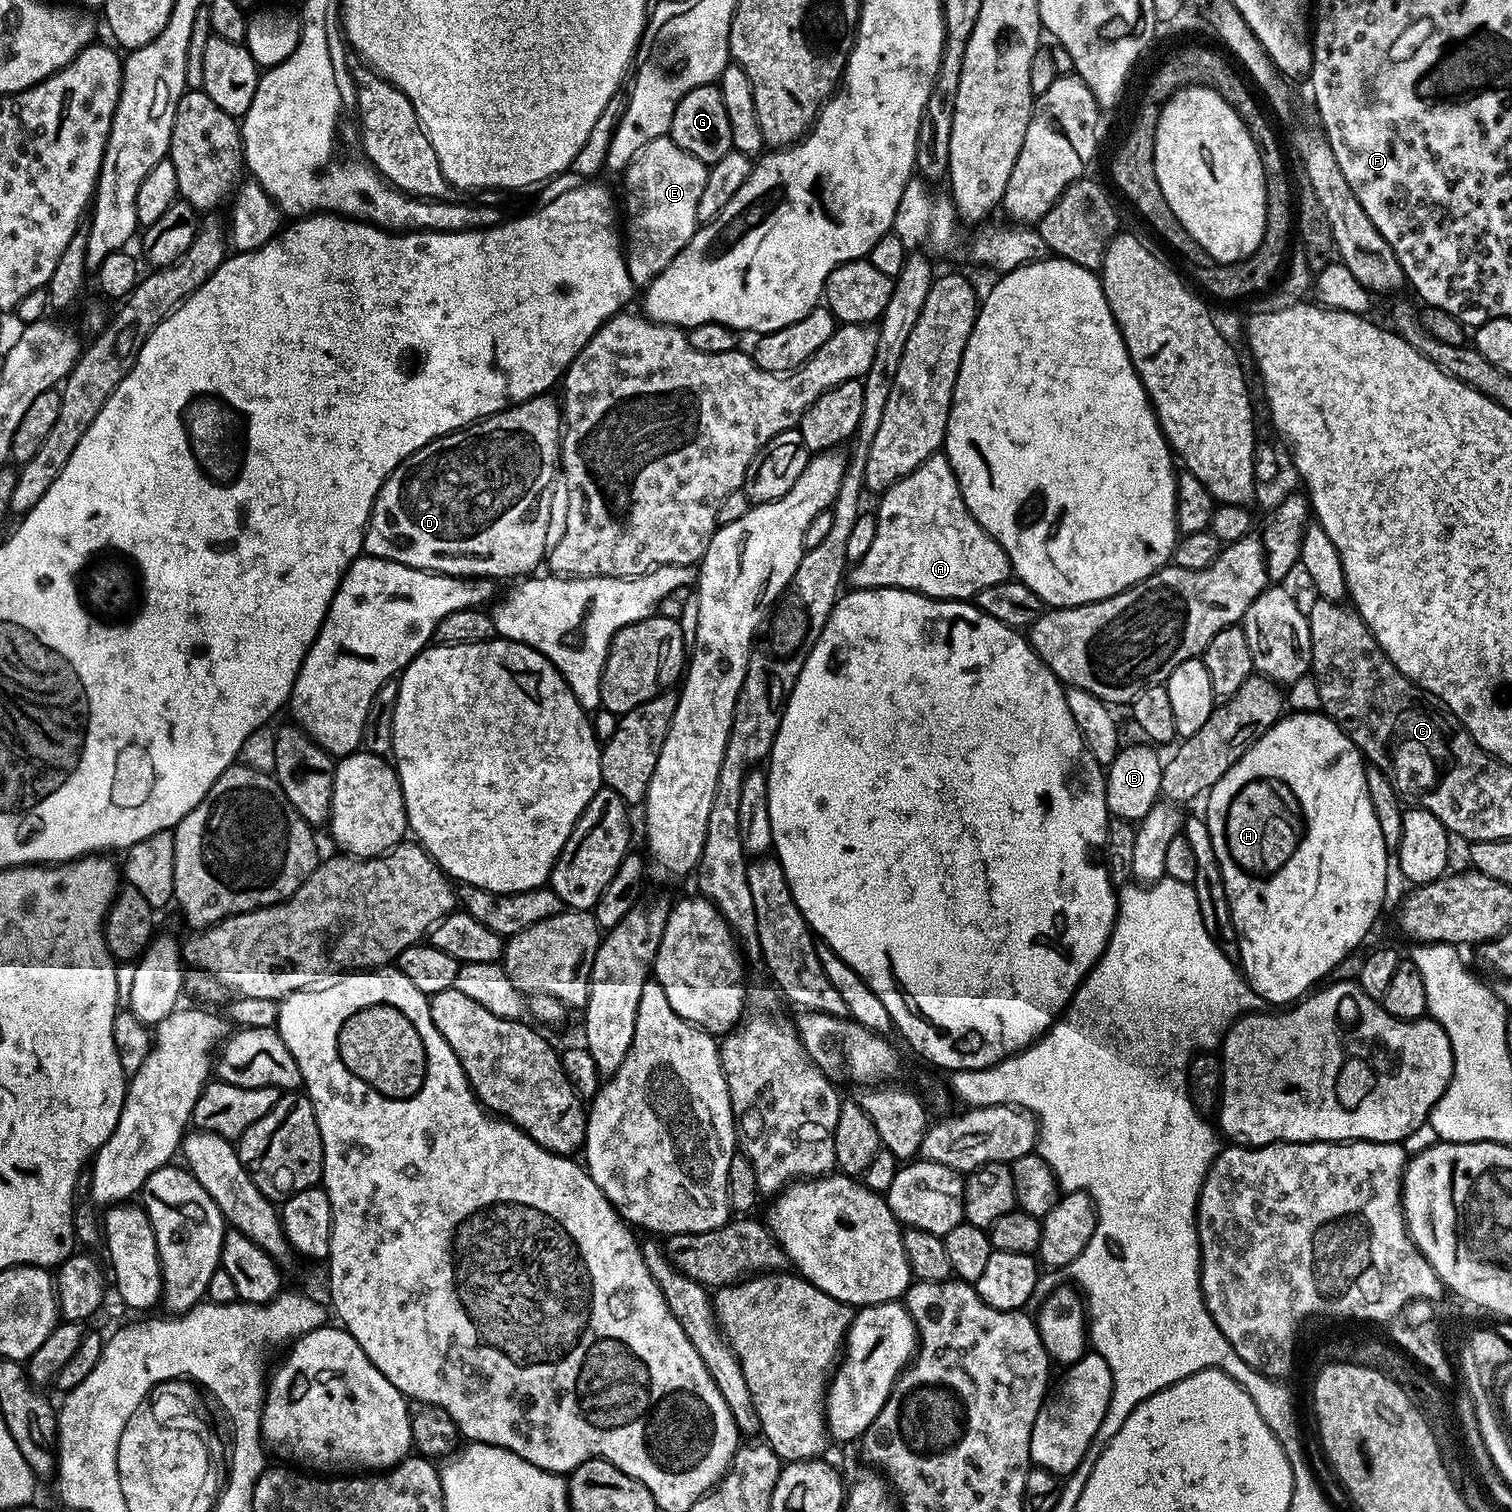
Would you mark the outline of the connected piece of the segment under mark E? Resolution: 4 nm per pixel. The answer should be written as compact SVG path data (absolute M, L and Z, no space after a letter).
M671 135L659 136L654 138L654 142L646 142L646 146L642 146L638 150L638 154L633 160L627 161L624 172L624 208L622 204L622 212L628 215L628 225L622 228L622 236L626 243L623 245L624 260L628 264L628 273L632 279L633 285L647 286L651 280L658 278L658 274L662 274L662 270L666 270L666 266L670 266L670 262L675 256L681 252L686 246L686 242L690 242L690 238L695 234L698 227L698 198L702 198L702 186L706 186L706 178L708 177L709 165L703 164L698 158L694 158L694 154L686 154L686 150L682 150L682 146L674 143Z

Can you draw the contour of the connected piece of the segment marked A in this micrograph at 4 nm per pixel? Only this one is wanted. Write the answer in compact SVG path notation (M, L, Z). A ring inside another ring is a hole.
M935 454L929 457L908 476L894 481L885 489L878 501L880 505L875 505L874 508L874 543L846 572L847 583L853 589L901 588L921 592L934 600L968 602L978 594L978 590L986 590L986 586L998 586L998 582L1006 582L1013 575L1006 550L1002 550L999 542L990 534L986 534L986 530L982 530L980 523L968 513L968 507L962 498L962 490L958 486L947 456Z

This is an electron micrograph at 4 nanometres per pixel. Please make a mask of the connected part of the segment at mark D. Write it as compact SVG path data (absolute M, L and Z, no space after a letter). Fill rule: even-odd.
M551 395L532 396L528 400L523 400L521 404L514 404L511 408L503 408L501 412L496 412L492 416L486 417L484 420L477 420L475 424L468 425L467 428L461 428L459 432L449 432L447 436L440 436L436 440L431 440L426 446L422 446L414 454L410 454L410 458L406 458L388 475L383 486L378 490L376 500L372 503L372 513L368 516L368 527L364 529L364 546L363 551L369 556L377 556L383 560L393 560L399 564L405 564L411 568L422 568L425 572L438 572L441 576L458 576L461 578L501 578L500 576L516 576L515 578L524 578L529 574L535 573L536 568L546 556L546 549L549 547L548 540L548 512L544 508L540 508L540 495L547 490L552 484L552 479L557 479L558 469L560 466L560 438L562 435L562 408L559 403L556 404L551 400Z

